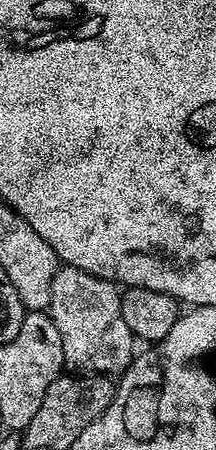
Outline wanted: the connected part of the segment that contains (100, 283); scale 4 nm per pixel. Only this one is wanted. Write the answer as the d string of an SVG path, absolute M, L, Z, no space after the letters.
M58 266L51 281L47 314L55 321L59 337L63 337L63 357L70 372L113 377L133 362L135 340L131 329L127 329L127 321L123 321L121 297L118 284L95 277L83 269Z

